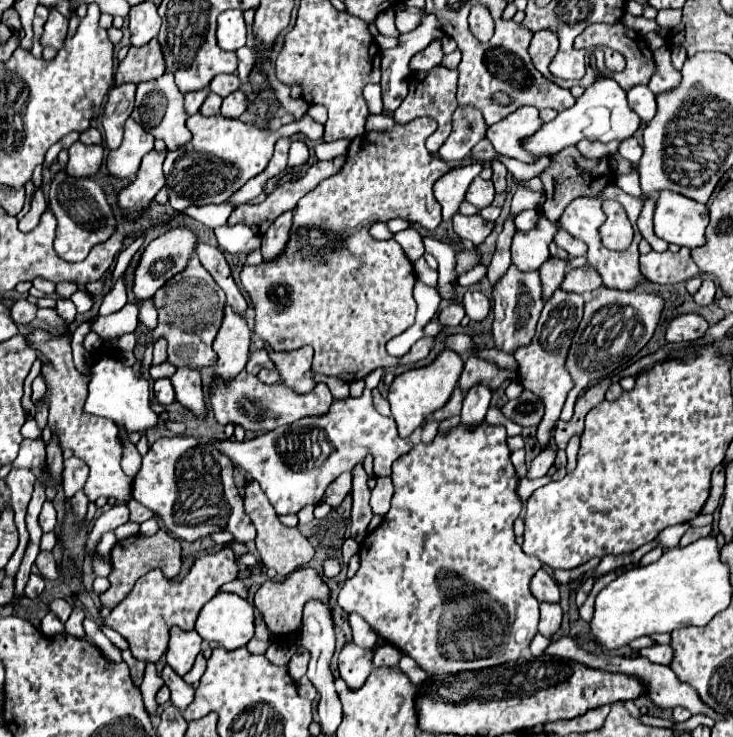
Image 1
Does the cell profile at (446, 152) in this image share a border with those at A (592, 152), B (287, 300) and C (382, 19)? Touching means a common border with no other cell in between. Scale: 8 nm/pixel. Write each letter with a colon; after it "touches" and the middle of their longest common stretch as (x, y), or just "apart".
A: apart
B: touches (444, 159)
C: apart

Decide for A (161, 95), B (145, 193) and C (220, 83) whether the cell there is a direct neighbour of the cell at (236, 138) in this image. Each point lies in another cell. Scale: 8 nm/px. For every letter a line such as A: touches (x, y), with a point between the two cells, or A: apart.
A: touches (189, 140)
B: touches (162, 169)
C: apart

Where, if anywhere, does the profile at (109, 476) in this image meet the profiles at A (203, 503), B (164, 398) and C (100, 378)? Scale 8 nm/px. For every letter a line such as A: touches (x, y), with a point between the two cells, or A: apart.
A: touches (131, 488)
B: apart
C: touches (90, 413)

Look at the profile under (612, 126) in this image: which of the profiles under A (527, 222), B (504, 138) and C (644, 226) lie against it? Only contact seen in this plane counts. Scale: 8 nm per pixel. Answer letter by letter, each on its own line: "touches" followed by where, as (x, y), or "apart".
A: apart
B: touches (527, 138)
C: apart

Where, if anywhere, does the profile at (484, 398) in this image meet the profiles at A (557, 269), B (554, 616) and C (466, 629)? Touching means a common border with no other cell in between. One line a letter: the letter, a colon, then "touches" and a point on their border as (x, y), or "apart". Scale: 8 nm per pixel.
A: apart
B: apart
C: touches (472, 425)

